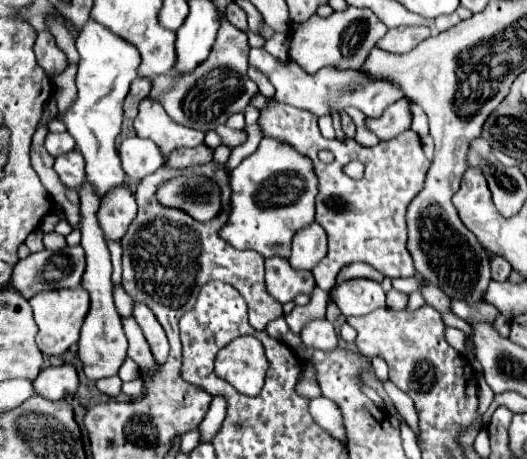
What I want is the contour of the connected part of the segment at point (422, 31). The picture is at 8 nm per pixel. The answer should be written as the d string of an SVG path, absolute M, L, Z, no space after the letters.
M398 26L398 28L390 28L386 32L386 36L382 40L378 40L376 46L386 52L406 54L412 48L416 48L416 44L426 40L428 36L430 36L428 26Z

